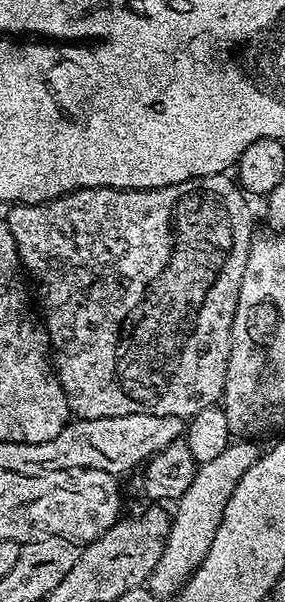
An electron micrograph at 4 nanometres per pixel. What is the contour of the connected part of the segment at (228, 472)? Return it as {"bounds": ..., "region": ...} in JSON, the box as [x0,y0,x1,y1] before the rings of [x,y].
{"bounds":[161,447,261,583],"region":[[[228,447],[221,456],[213,459],[213,463],[199,465],[195,481],[186,495],[181,498],[181,505],[184,505],[183,525],[172,524],[171,534],[167,537],[166,550],[161,558],[162,572],[167,572],[167,577],[171,581],[176,583],[186,581],[207,557],[211,541],[218,533],[219,524],[223,522],[223,507],[231,499],[235,482],[261,456],[260,450],[235,448]]]}

